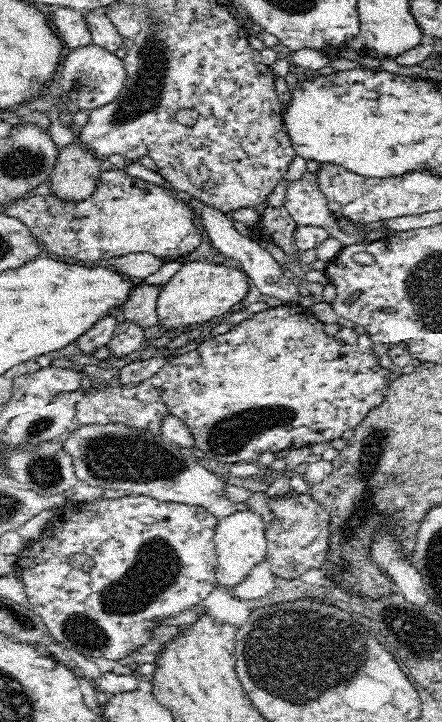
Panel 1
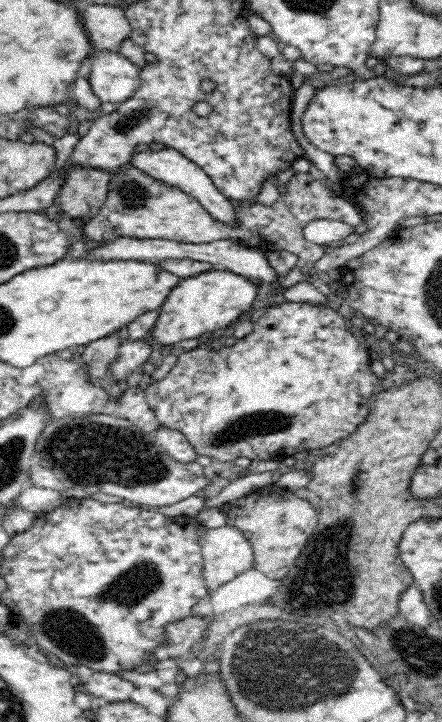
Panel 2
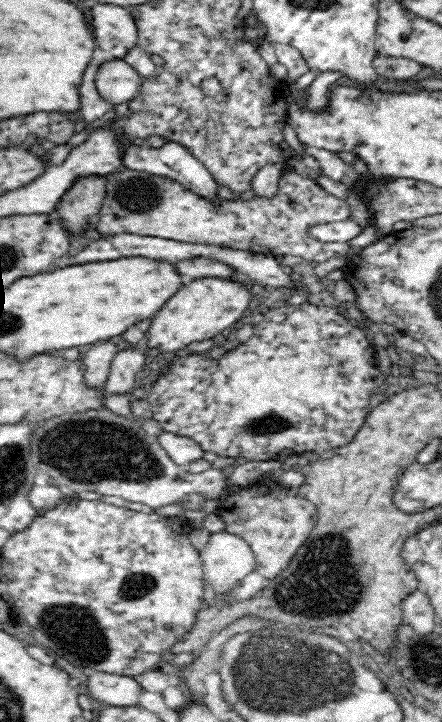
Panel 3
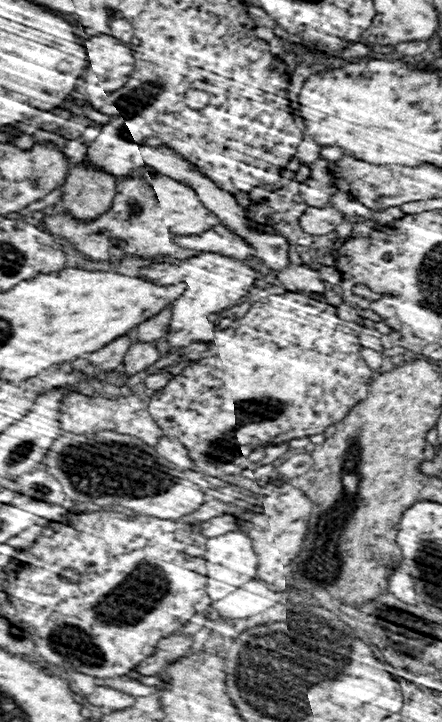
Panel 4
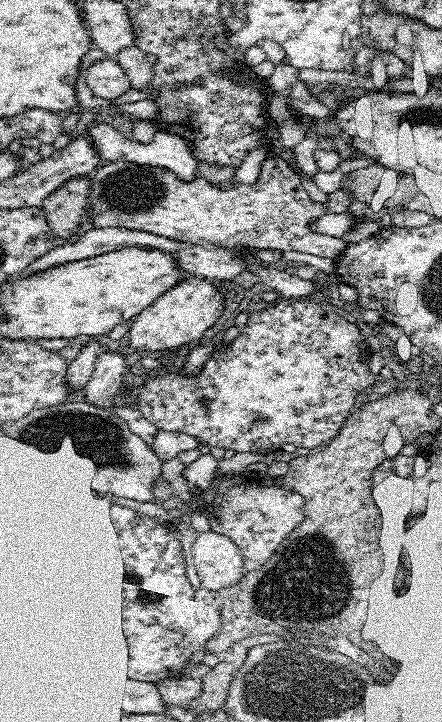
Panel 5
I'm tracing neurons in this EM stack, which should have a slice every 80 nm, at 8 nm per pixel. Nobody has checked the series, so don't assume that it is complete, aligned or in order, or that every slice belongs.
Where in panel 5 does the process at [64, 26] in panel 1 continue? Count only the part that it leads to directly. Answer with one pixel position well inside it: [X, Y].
[109, 24]

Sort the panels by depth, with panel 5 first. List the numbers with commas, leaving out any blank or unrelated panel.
5, 3, 2, 4, 1

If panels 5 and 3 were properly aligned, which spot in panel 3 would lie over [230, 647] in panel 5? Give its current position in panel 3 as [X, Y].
[216, 641]

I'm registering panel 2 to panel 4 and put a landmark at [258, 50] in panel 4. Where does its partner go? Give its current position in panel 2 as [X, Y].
[262, 62]

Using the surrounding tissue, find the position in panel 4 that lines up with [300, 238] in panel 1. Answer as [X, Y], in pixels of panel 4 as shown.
[310, 223]

